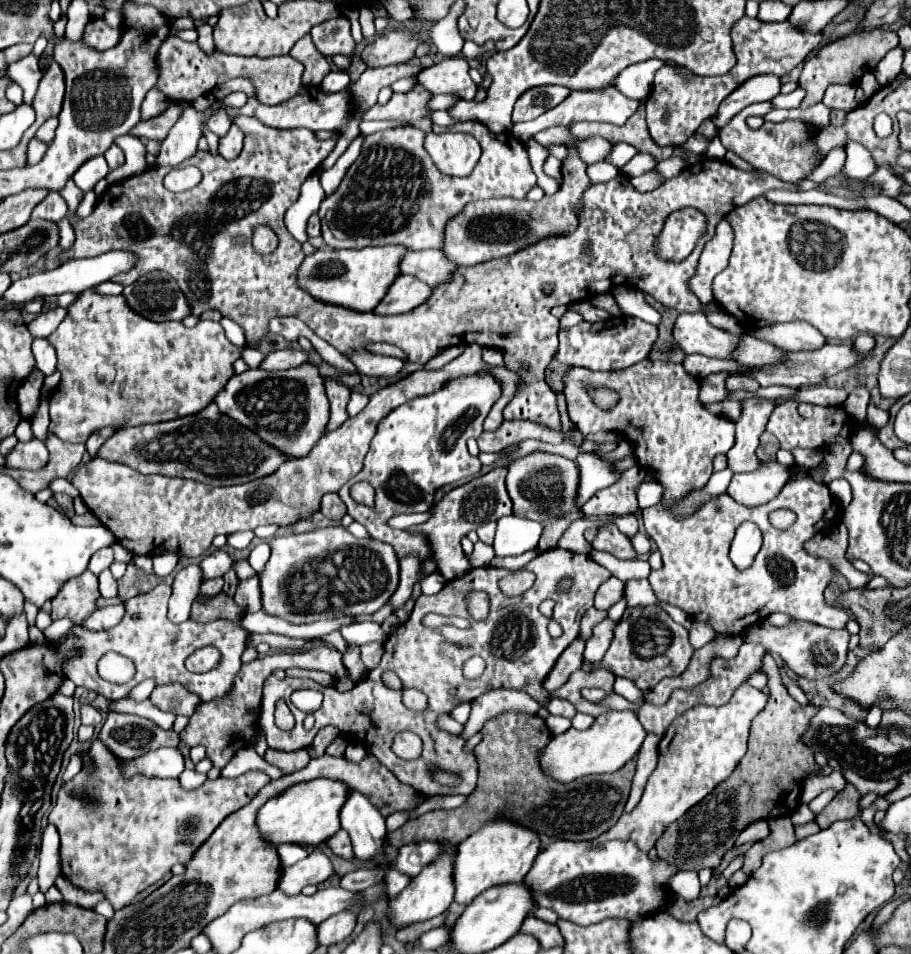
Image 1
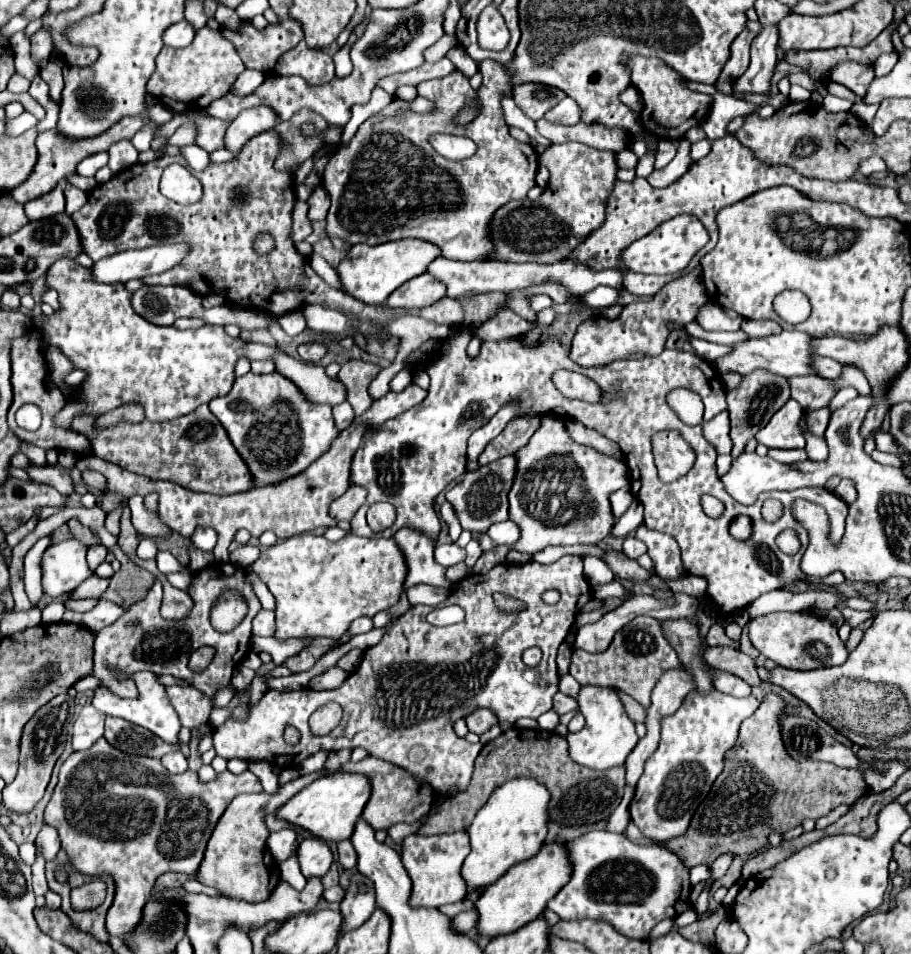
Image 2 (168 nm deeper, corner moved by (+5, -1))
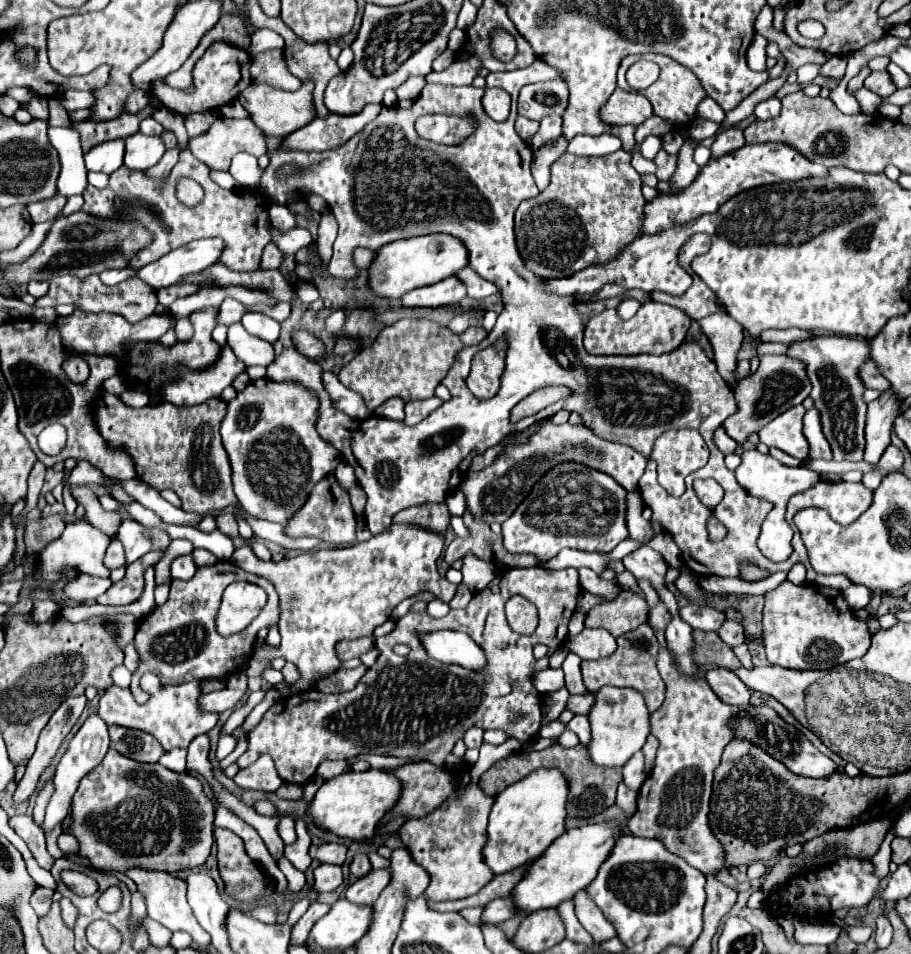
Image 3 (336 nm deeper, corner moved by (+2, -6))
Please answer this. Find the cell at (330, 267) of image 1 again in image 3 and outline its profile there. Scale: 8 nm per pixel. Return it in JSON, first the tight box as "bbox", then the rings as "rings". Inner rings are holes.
{"bbox":[367,235,467,299],"rings":[[[423,235],[403,241],[393,241],[389,245],[383,245],[375,251],[375,259],[371,261],[367,273],[367,285],[369,293],[381,299],[399,299],[405,293],[433,285],[445,277],[451,277],[453,271],[467,265],[467,251],[459,239],[453,239],[451,235]]]}

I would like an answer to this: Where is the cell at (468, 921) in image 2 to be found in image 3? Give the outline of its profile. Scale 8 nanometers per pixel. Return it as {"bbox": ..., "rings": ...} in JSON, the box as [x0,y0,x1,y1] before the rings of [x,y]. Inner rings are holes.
{"bbox":[481,897,515,925],"rings":[[[511,897],[507,899],[495,899],[491,905],[487,905],[483,909],[483,915],[481,915],[481,925],[487,921],[487,923],[501,923],[501,921],[507,921],[515,917],[513,913],[513,903],[511,903]]]}

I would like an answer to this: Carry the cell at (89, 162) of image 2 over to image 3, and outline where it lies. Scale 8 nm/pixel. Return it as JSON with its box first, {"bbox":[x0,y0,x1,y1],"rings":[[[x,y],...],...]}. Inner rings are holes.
{"bbox":[85,141,123,173],"rings":[[[123,141],[101,143],[101,147],[93,147],[93,151],[85,153],[85,165],[89,171],[103,171],[113,173],[117,167],[123,165]]]}

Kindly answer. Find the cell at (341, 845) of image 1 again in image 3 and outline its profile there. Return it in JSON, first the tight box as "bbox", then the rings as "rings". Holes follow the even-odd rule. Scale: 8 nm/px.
{"bbox":[351,853,371,877],"rings":[[[357,853],[357,855],[353,857],[353,861],[351,861],[351,873],[353,873],[355,877],[359,877],[359,875],[365,875],[365,873],[369,873],[369,871],[371,871],[371,863],[369,863],[367,855],[365,855],[365,853]]]}

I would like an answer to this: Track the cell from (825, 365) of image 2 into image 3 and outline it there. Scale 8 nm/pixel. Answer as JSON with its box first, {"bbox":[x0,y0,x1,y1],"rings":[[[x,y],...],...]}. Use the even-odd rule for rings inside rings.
{"bbox":[859,361,889,391],"rings":[[[869,361],[859,369],[859,379],[865,385],[865,389],[877,389],[877,391],[889,389],[889,383],[885,383],[885,379],[881,379],[881,373]]]}

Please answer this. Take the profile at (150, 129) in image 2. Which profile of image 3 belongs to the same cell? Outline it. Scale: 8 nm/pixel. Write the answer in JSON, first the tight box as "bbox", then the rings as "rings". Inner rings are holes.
{"bbox":[141,117,165,135],"rings":[[[147,117],[147,119],[141,121],[141,133],[145,133],[145,135],[163,135],[165,129],[153,117]]]}

